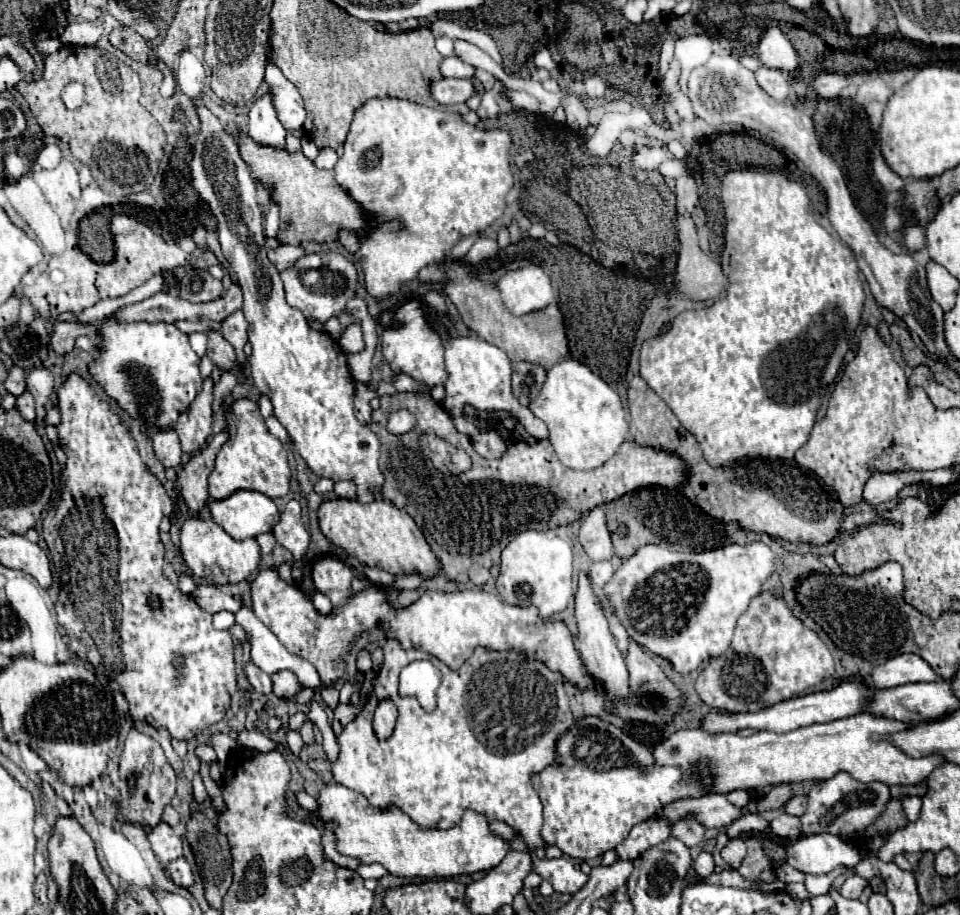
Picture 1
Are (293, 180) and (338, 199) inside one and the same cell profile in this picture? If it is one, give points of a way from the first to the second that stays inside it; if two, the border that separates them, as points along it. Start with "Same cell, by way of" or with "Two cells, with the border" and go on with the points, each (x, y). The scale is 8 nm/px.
Same cell, by way of (315, 190)

